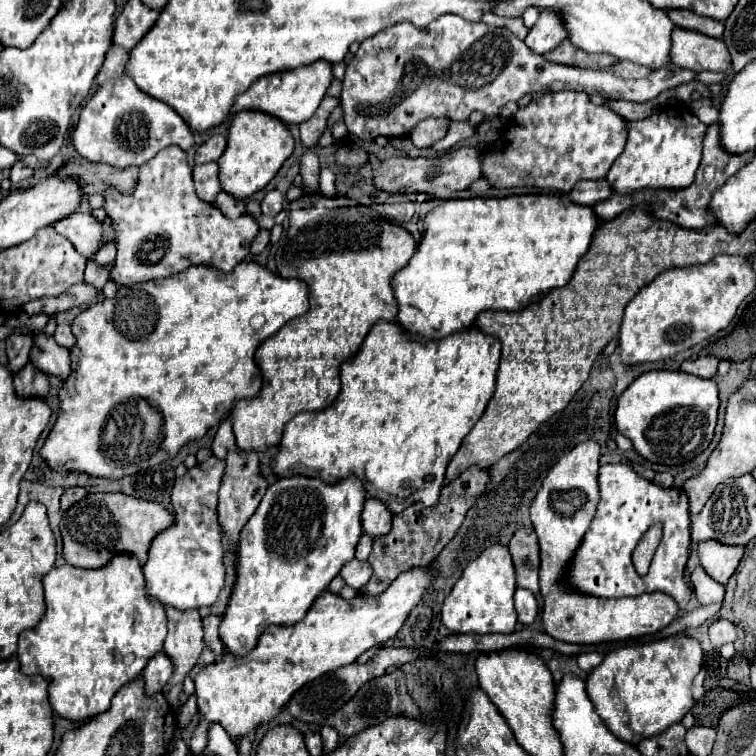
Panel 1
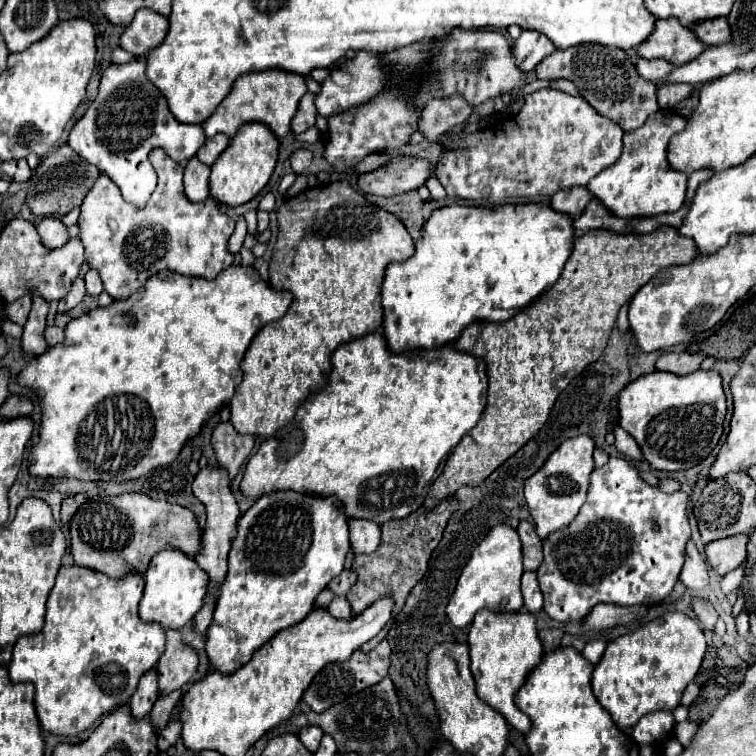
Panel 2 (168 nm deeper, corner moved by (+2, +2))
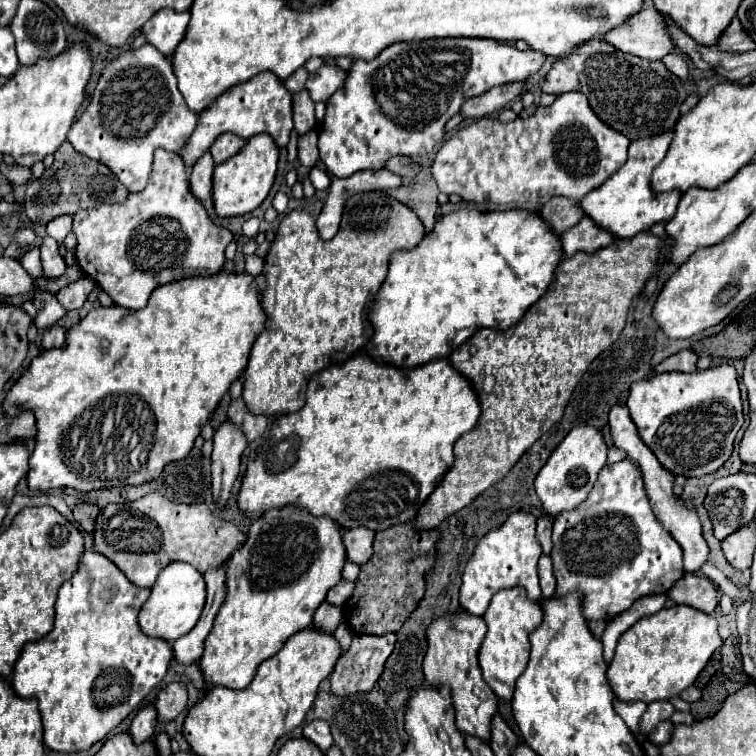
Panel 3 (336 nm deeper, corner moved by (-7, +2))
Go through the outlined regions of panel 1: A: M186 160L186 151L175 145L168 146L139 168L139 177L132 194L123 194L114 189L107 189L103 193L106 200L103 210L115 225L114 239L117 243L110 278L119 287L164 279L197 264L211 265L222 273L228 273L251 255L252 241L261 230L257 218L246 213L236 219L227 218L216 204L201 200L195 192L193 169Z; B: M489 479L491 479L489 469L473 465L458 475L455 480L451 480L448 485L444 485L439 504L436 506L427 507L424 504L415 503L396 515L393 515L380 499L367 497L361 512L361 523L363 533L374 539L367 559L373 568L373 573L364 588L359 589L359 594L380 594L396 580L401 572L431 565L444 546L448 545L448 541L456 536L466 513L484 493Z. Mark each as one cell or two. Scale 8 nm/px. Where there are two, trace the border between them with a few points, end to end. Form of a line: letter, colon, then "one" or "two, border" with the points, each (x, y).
A: one
B: two, border (393, 515), (390, 529), (374, 539)

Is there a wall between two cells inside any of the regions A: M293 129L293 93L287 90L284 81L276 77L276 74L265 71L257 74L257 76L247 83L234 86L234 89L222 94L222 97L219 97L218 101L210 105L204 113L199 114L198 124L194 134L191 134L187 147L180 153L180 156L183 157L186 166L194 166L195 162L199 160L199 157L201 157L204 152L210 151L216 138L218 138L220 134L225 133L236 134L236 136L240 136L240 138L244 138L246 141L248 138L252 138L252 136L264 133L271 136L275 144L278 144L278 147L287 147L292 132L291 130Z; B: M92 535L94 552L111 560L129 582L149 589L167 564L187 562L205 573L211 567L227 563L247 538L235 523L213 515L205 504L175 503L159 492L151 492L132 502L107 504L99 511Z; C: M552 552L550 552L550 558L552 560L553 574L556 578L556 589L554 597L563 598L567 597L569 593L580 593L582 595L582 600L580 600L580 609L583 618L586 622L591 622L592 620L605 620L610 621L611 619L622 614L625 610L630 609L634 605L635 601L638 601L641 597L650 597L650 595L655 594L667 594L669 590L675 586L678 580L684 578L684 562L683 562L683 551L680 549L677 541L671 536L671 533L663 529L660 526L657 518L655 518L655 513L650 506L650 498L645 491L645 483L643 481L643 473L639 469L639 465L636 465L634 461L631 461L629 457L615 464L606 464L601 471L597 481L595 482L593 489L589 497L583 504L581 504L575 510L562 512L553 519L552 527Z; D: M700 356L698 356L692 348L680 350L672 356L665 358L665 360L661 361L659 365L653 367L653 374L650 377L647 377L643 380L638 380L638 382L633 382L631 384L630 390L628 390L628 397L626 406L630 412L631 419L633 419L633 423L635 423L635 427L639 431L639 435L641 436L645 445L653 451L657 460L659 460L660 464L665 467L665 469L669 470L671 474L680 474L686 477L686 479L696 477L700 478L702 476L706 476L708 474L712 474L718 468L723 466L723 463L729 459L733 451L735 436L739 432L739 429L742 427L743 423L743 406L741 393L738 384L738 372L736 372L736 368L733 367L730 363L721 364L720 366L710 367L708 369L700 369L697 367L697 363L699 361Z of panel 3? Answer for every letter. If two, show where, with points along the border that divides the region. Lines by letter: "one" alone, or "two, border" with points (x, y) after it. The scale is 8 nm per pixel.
A: one
B: one
C: one
D: two, border (699, 369), (689, 372), (674, 370), (653, 374)

